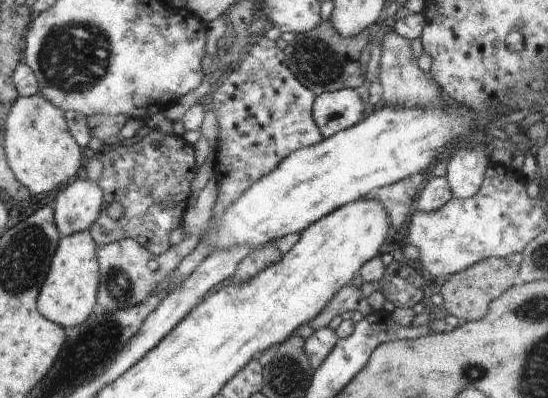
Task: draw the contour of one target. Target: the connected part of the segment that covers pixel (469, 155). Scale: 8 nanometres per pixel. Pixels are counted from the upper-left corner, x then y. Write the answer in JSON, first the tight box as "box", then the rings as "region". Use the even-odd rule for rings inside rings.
{"box":[447,148,491,197],"region":[[[457,148],[447,162],[447,183],[453,197],[473,197],[481,189],[485,169],[491,165],[485,149]]]}

